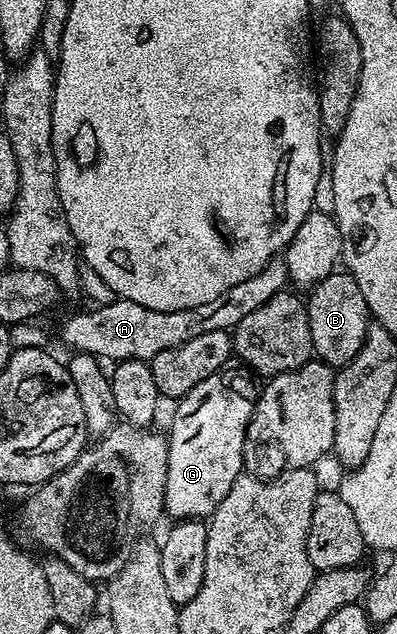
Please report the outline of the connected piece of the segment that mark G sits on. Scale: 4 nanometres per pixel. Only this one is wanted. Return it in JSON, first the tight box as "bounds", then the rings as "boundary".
{"bounds":[165,367,259,521],"boundary":[[[240,367],[220,368],[211,378],[203,378],[186,396],[176,401],[173,421],[169,424],[167,439],[167,482],[165,483],[165,512],[173,515],[174,521],[199,520],[212,516],[213,512],[227,498],[235,478],[243,474],[245,467],[245,435],[249,419],[253,417],[253,406],[257,403],[259,384],[248,371]]]}

